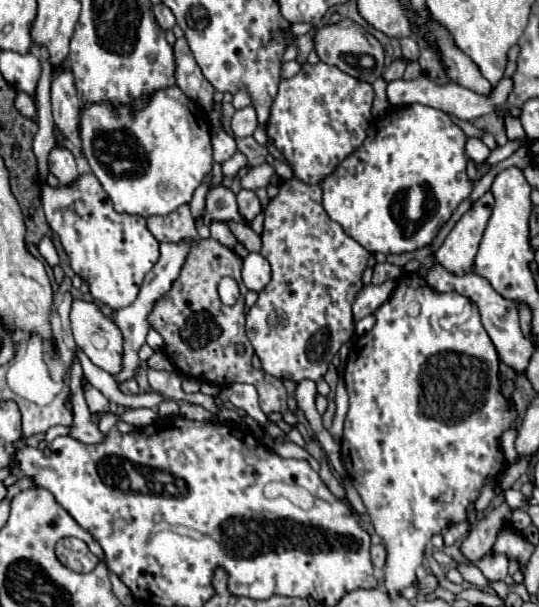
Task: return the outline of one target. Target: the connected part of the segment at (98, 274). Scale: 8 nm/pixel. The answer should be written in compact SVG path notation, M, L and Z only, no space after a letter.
M86 173L70 185L42 187L42 207L46 221L60 235L64 251L72 269L90 285L94 301L118 311L128 307L140 289L144 275L156 265L160 257L158 241L146 227L146 219L140 215L116 213L100 181Z

